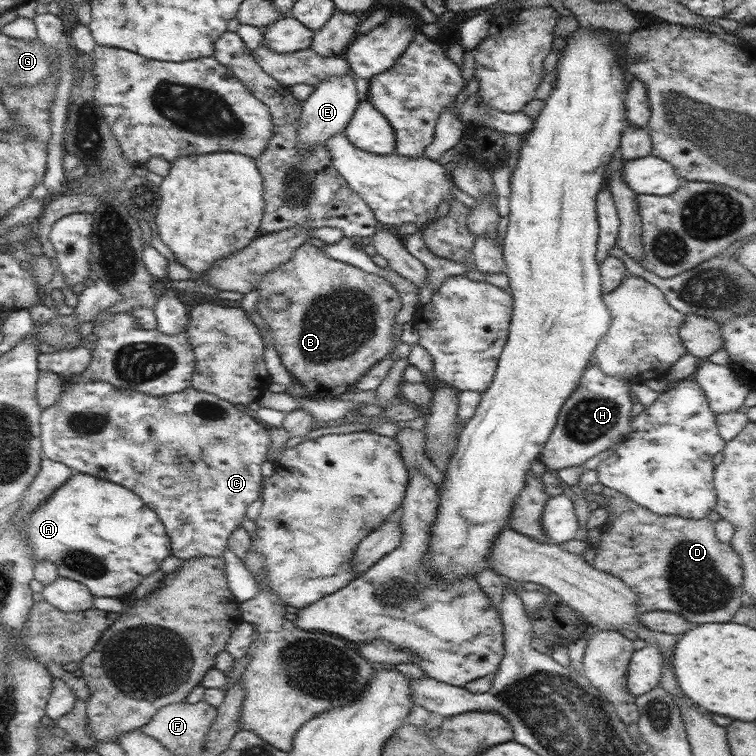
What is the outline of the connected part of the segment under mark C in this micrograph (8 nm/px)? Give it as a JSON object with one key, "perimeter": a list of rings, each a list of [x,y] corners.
{"perimeter":[[[80,378],[80,382],[74,382],[74,384],[63,388],[57,404],[43,409],[39,424],[41,428],[41,448],[44,457],[60,461],[75,472],[82,472],[102,480],[108,480],[135,492],[144,500],[144,504],[148,508],[152,508],[158,514],[158,518],[162,520],[170,540],[171,555],[176,558],[186,560],[200,556],[223,557],[223,551],[227,547],[230,534],[241,526],[242,519],[246,517],[248,505],[261,496],[263,482],[261,466],[266,456],[268,456],[270,427],[260,422],[250,411],[241,412],[228,400],[224,400],[210,392],[196,390],[192,386],[168,396],[148,396],[144,392],[118,390],[110,382],[104,382],[104,380]]]}

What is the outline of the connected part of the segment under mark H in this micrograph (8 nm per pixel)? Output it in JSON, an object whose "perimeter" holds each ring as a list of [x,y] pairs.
{"perimeter":[[[593,360],[584,371],[582,378],[576,390],[566,400],[566,403],[560,409],[558,414],[558,423],[553,428],[552,435],[549,437],[548,443],[541,451],[540,460],[546,465],[546,470],[550,472],[558,472],[562,468],[571,468],[585,465],[587,460],[601,452],[619,444],[629,432],[629,426],[632,420],[633,403],[630,398],[632,392],[630,390],[630,382],[618,376],[606,376],[600,366]]]}

